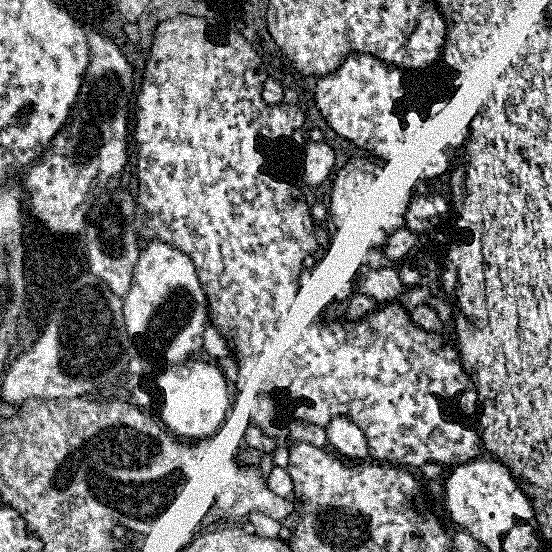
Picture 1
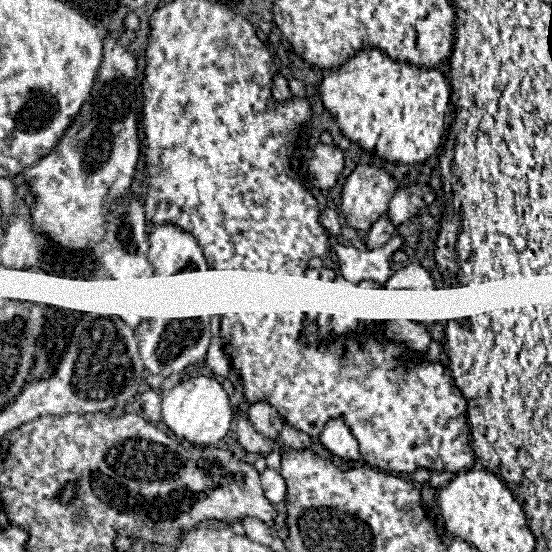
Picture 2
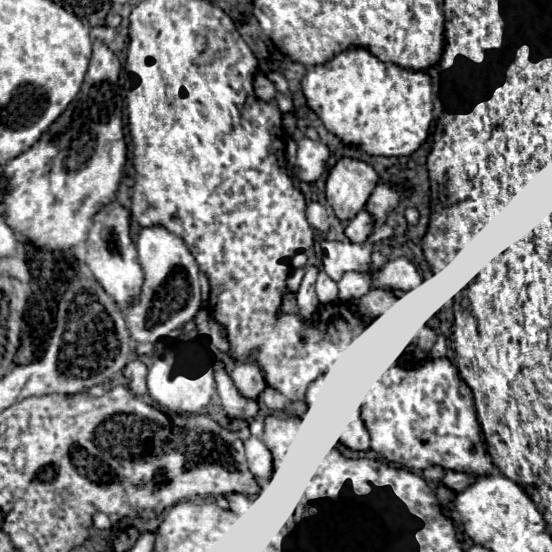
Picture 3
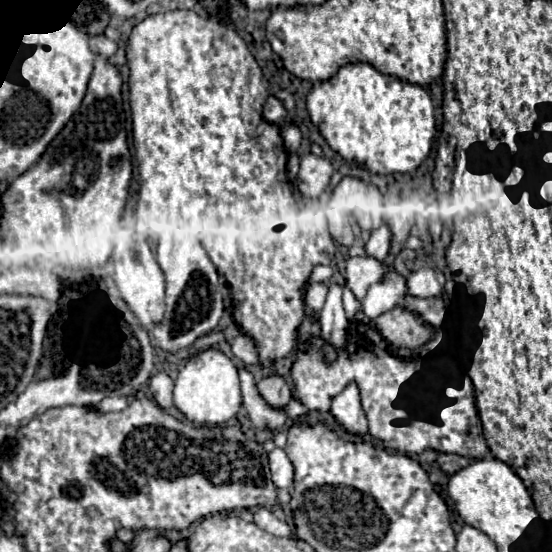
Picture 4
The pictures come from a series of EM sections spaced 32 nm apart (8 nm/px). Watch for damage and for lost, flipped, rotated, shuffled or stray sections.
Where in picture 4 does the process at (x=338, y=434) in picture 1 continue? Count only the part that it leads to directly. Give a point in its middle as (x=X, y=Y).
(x=346, y=410)

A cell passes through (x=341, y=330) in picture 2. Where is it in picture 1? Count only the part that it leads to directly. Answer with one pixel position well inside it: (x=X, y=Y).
(x=360, y=305)

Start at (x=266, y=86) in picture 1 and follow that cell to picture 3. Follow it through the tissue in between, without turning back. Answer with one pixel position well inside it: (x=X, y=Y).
(x=263, y=86)

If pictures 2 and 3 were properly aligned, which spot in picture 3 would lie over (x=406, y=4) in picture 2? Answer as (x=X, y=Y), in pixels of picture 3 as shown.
(x=394, y=6)

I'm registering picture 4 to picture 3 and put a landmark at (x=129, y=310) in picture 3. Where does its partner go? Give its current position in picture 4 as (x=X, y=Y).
(x=151, y=322)

